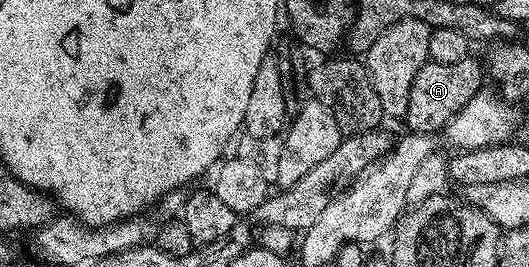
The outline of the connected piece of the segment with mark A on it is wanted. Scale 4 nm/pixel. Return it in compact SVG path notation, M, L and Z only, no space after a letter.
M470 56L459 60L459 64L439 64L438 62L428 61L425 67L415 76L411 84L411 96L407 96L407 112L403 119L404 125L409 125L408 129L415 134L436 135L436 130L444 131L454 116L464 108L476 94L482 93L481 74L483 78L483 66L475 60L476 57Z

